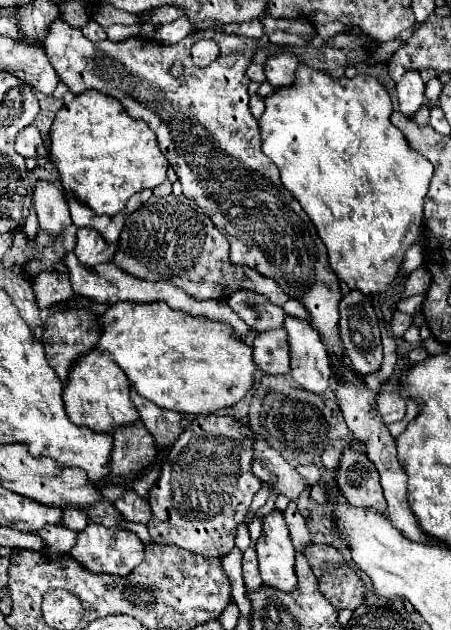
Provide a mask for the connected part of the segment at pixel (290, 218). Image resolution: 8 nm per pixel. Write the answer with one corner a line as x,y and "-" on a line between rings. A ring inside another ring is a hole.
58,17
50,23
48,35
40,41
40,45
46,51
46,57
50,59
58,77
68,85
70,93
78,95
86,89
96,89
104,95
118,99
130,117
148,123
148,127
158,137
162,153
166,155
166,159
174,167
174,171
182,183
184,195
194,197
200,203
200,207
204,209
204,213
228,237
228,241
232,245
230,247
230,259
234,263
248,265
256,271
260,271
262,275
276,279
276,283
280,283
280,287
284,287
284,291
288,291
290,297
302,299
302,303
308,307
308,311
312,315
312,319
310,319
312,327
324,335
324,343
332,355
332,367
334,367
336,379
338,379
336,399
338,399
338,405
340,405
342,415
346,419
346,425
356,437
366,441
366,445
368,445
366,455
376,465
376,469
380,473
384,497
388,501
388,509
386,509
388,519
392,519
392,525
410,541
432,543
432,537
424,535
416,515
412,515
410,501
408,501
406,471
402,469
402,465
396,457
396,439
388,433
386,425
380,423
380,415
376,415
374,393
360,383
360,379
354,375
352,367
348,367
348,363
344,361
344,347
340,347
340,337
338,337
338,317
340,317
338,315
338,303
342,299
342,291
340,291
338,275
330,269
326,245
318,237
316,227
310,223
310,219
304,213
304,209
300,207
300,203
284,189
280,175
278,175
278,167
260,149
262,139
260,139
258,121
254,119
254,115
248,107
248,101
250,101
248,83
250,83
250,79
246,77
246,67
252,61
252,53
258,47
256,39
242,37
242,35
228,35
222,29
200,29
196,35
188,35
186,39
182,39
180,43
176,43
172,47
162,47
160,43
146,39
146,37
138,37
138,47
134,41
136,39
130,39
124,43
106,41
106,51
98,51
98,47
100,47
98,43
86,39
80,29
68,25
66,21
62,21
-
196,39
214,39
220,47
218,59
212,61
204,69
192,65
190,47
196,43
-
174,61
180,61
184,65
184,81
182,83
178,83
170,75
170,65

